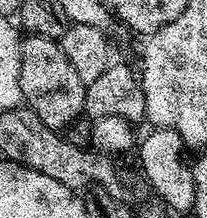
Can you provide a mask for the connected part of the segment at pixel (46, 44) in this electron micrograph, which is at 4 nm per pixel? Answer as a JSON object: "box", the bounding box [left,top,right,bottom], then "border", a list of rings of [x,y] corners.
{"box":[20,35,87,130],"border":[[[38,35],[26,36],[20,47],[20,89],[23,101],[48,128],[64,130],[85,108],[87,86],[80,80],[71,61],[63,56],[60,44],[56,40],[41,38]]]}

